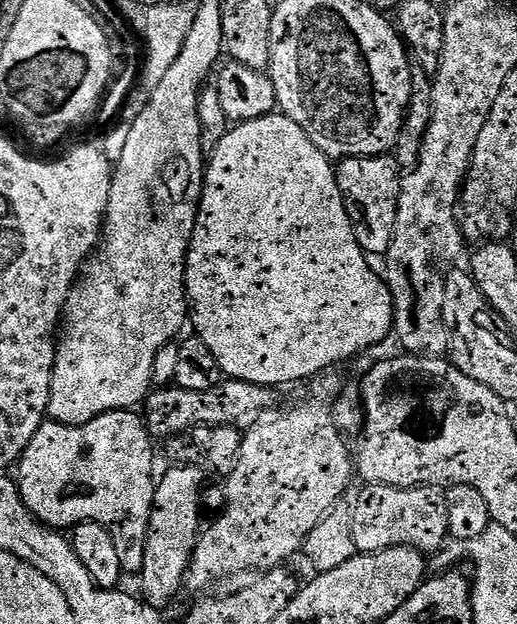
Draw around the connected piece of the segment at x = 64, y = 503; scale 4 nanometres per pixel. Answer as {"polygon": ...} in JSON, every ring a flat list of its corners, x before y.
{"polygon":[[111,410,81,426,67,426,45,420,18,463,18,485,22,500,37,520,53,530,64,532,84,522,102,524,119,545,120,557,127,573,129,570,132,576,139,575,146,560,148,525,158,481,156,454,152,451,152,445,154,439,148,433,143,417,132,410]]}

